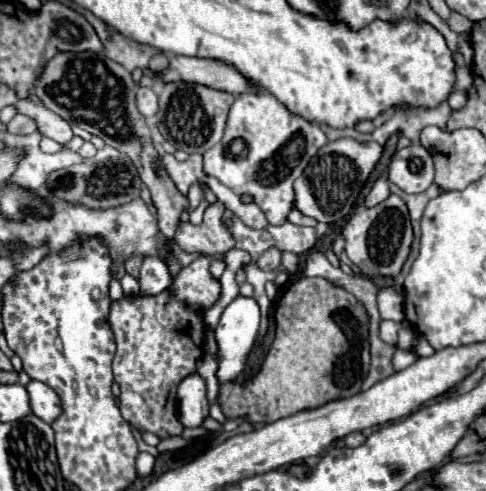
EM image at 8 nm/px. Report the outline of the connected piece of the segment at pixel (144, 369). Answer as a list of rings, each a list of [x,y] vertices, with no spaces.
[[[198,257],[188,267],[184,267],[172,285],[158,295],[136,295],[136,297],[122,297],[120,301],[112,301],[110,307],[110,327],[116,339],[116,355],[112,361],[114,381],[120,385],[120,413],[122,417],[138,431],[150,431],[160,439],[182,435],[184,425],[176,413],[176,391],[182,379],[196,373],[196,361],[202,357],[202,343],[204,343],[204,313],[216,305],[222,295],[220,279],[214,279],[210,273],[210,259],[214,257]]]

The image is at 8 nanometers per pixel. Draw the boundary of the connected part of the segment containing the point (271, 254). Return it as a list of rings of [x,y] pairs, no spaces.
[[[268,249],[258,261],[256,261],[256,265],[260,267],[260,269],[264,269],[264,271],[274,271],[274,269],[278,269],[278,265],[280,265],[280,251],[278,249]]]

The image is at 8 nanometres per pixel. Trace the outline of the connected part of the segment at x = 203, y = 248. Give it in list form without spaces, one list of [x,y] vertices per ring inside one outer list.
[[[222,203],[210,205],[204,213],[202,225],[186,225],[186,229],[176,229],[174,243],[186,253],[226,253],[234,247],[234,239],[222,225],[222,215],[226,207]]]

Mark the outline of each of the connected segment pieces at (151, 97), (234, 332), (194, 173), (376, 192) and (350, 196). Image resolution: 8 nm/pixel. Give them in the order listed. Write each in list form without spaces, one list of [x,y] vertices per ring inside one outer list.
[[[138,87],[138,91],[136,91],[136,105],[138,105],[138,111],[144,117],[152,117],[158,111],[158,97],[156,97],[156,93],[152,89]]]
[[[238,295],[220,315],[218,327],[216,327],[216,341],[218,341],[218,379],[220,383],[232,381],[240,375],[244,369],[246,357],[254,345],[254,339],[258,335],[260,325],[260,307],[252,297]]]
[[[164,155],[164,167],[170,175],[170,179],[176,183],[178,191],[182,195],[188,195],[188,189],[198,183],[198,179],[204,179],[204,171],[202,171],[202,155],[190,155],[188,161],[178,163],[174,159],[174,155]]]
[[[380,177],[376,183],[374,183],[374,187],[372,187],[372,191],[368,193],[368,197],[366,197],[366,207],[374,207],[374,205],[378,205],[378,203],[382,203],[386,197],[390,195],[390,189],[388,189],[388,181],[384,179],[384,177]]]
[[[336,139],[328,145],[324,145],[312,157],[312,161],[304,169],[302,177],[298,177],[298,181],[294,183],[296,209],[300,209],[308,217],[314,217],[316,221],[326,221],[326,223],[334,223],[334,221],[346,217],[352,211],[364,183],[368,181],[372,169],[380,161],[382,153],[384,153],[384,147],[374,141],[360,143],[354,139]]]

